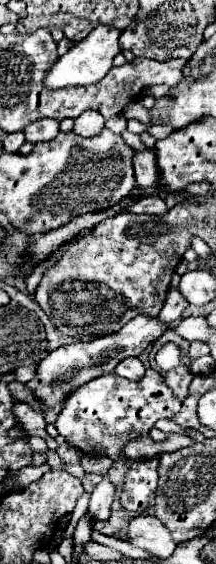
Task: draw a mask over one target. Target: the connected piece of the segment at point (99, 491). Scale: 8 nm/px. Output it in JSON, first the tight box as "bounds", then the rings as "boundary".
{"bounds":[89,475,115,521],"boundary":[[[105,475],[103,481],[93,489],[91,501],[89,501],[89,511],[95,515],[95,519],[99,519],[99,521],[101,519],[107,519],[109,503],[113,501],[113,495],[115,495],[115,485]]]}

